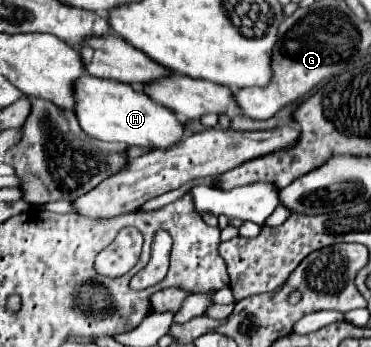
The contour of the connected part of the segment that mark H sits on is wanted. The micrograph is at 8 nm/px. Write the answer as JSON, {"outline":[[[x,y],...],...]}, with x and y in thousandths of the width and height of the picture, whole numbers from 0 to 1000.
{"outline":[[[218,219],[197,242],[202,305],[197,323],[213,346],[213,363],[229,386],[288,403],[288,409],[337,409],[348,421],[402,421],[402,427],[456,427],[477,415],[493,392],[493,352],[412,294],[369,248],[326,242],[310,231],[272,231],[256,219]]]}

